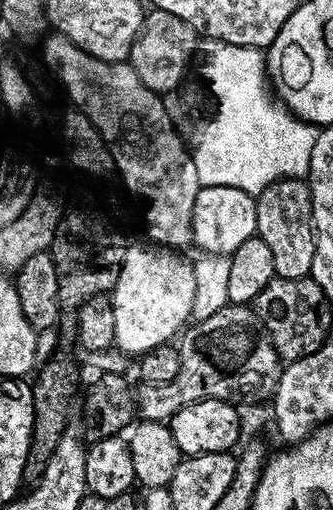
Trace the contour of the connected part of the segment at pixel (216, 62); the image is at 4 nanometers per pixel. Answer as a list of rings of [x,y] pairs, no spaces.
[[[213,42],[200,67],[204,92],[174,107],[201,187],[233,187],[253,197],[279,179],[298,179],[310,169],[317,124],[296,118],[274,98],[261,48]]]

